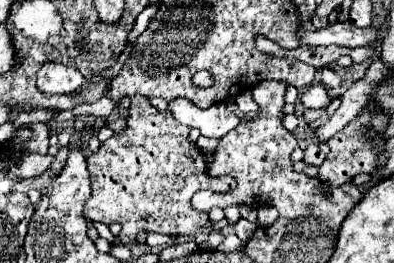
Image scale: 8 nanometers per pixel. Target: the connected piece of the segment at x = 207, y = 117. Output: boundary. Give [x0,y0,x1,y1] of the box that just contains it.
[170,101,238,139]

